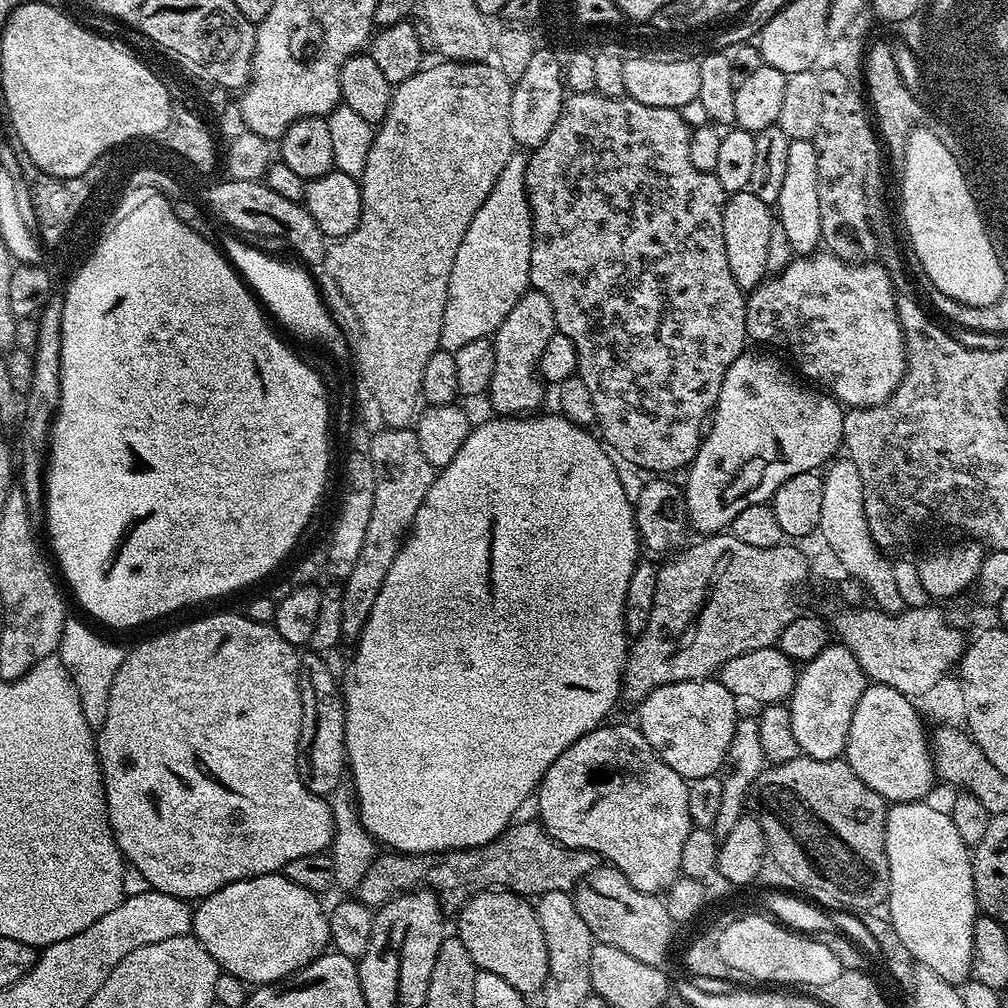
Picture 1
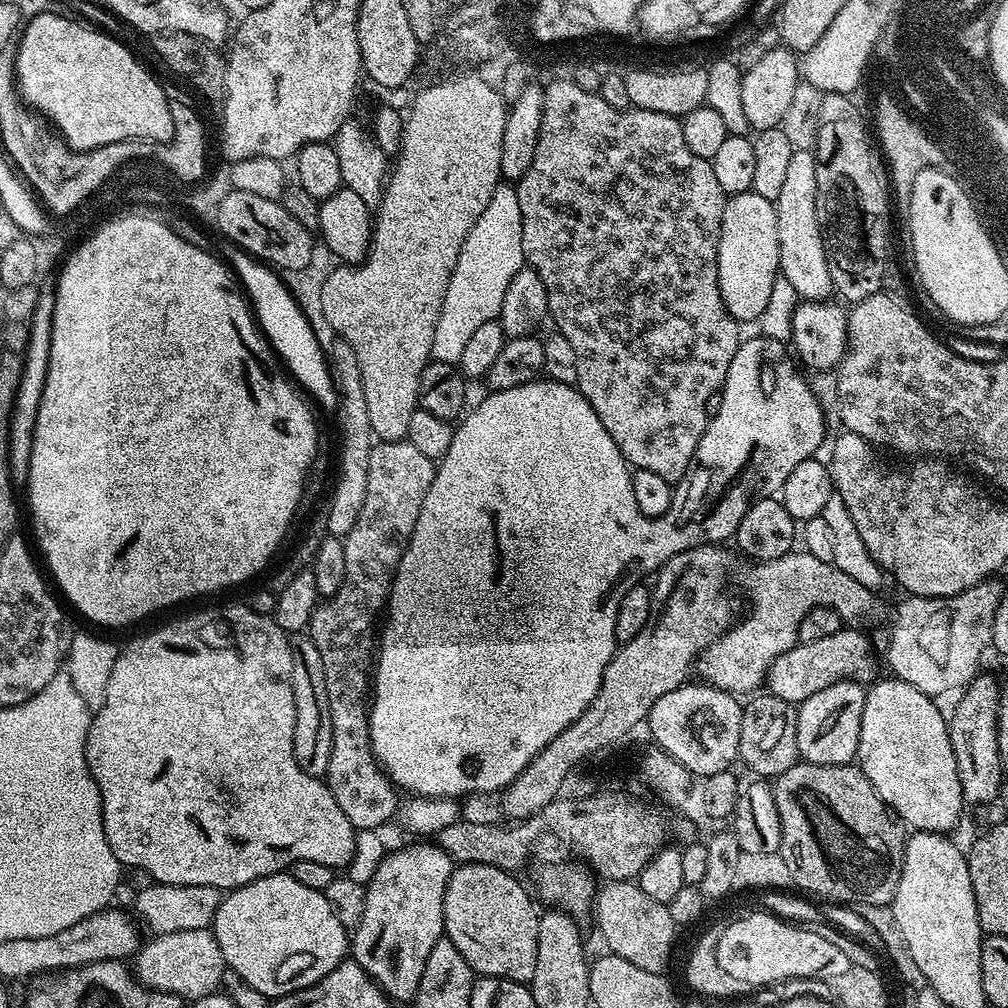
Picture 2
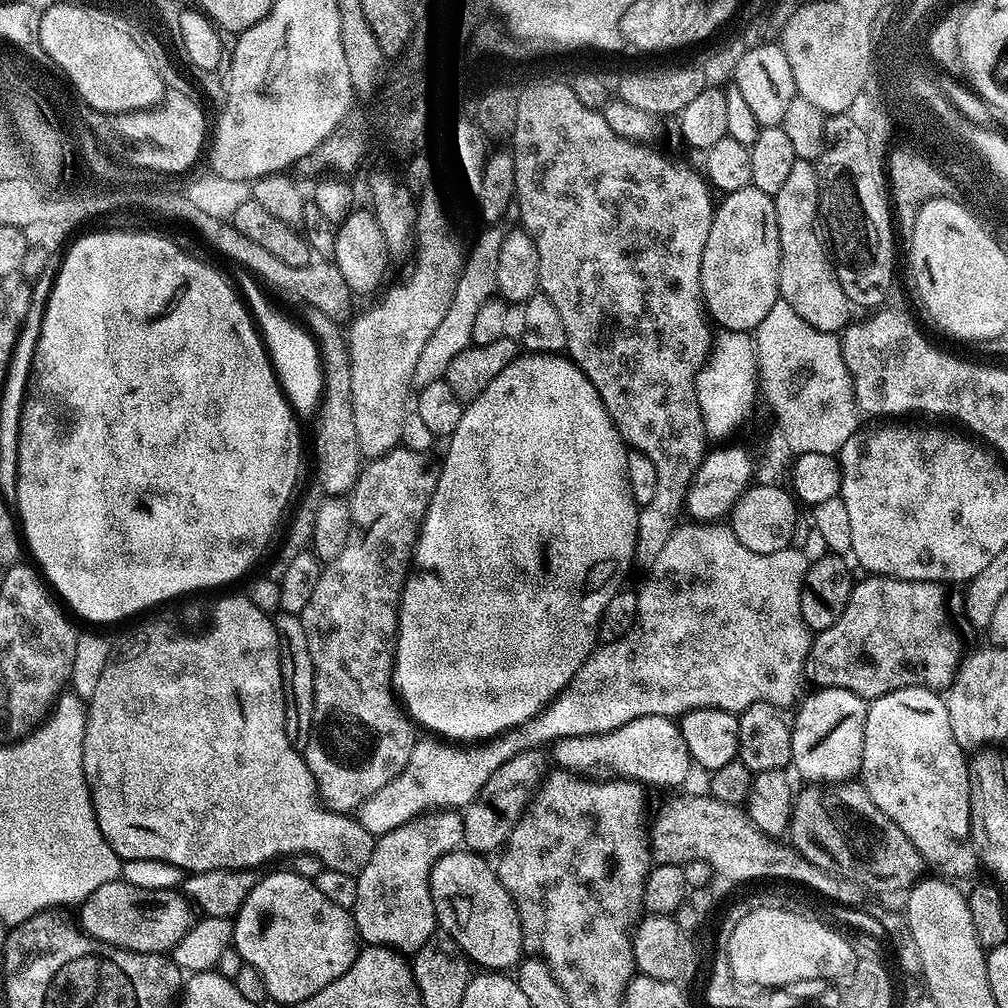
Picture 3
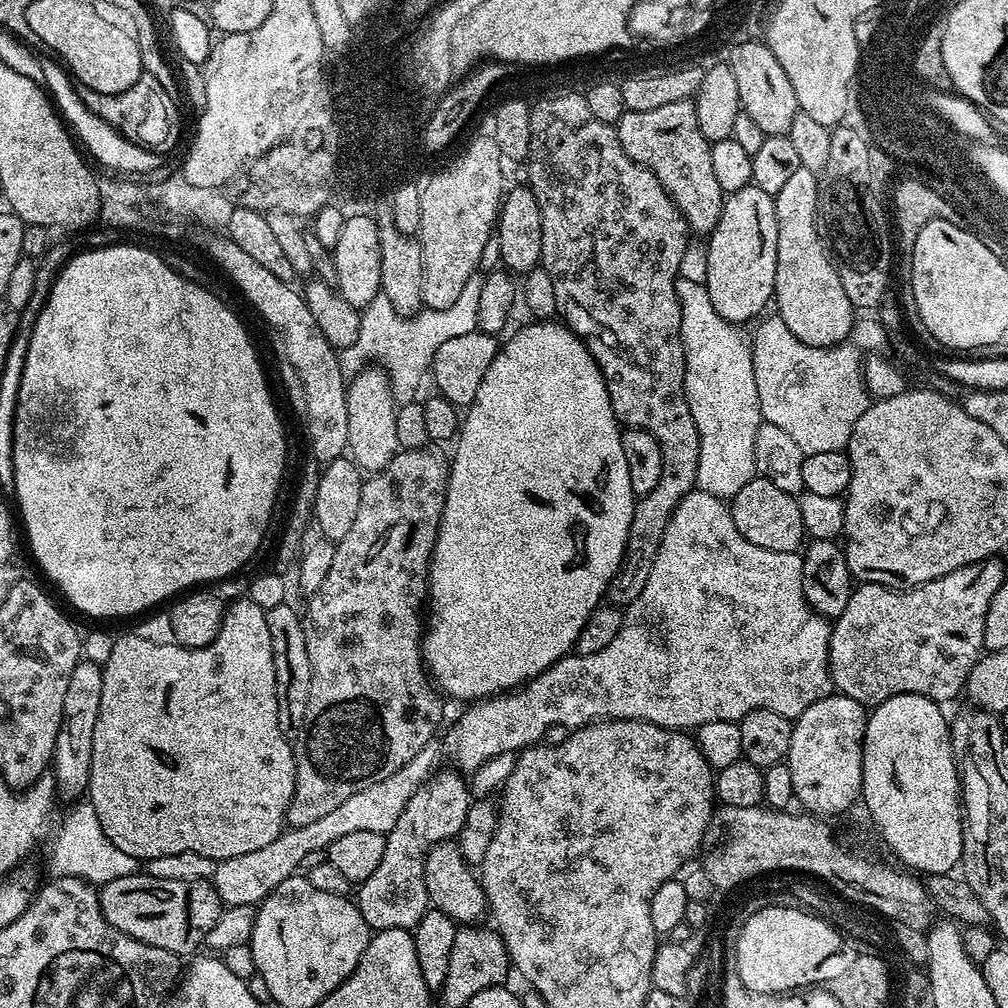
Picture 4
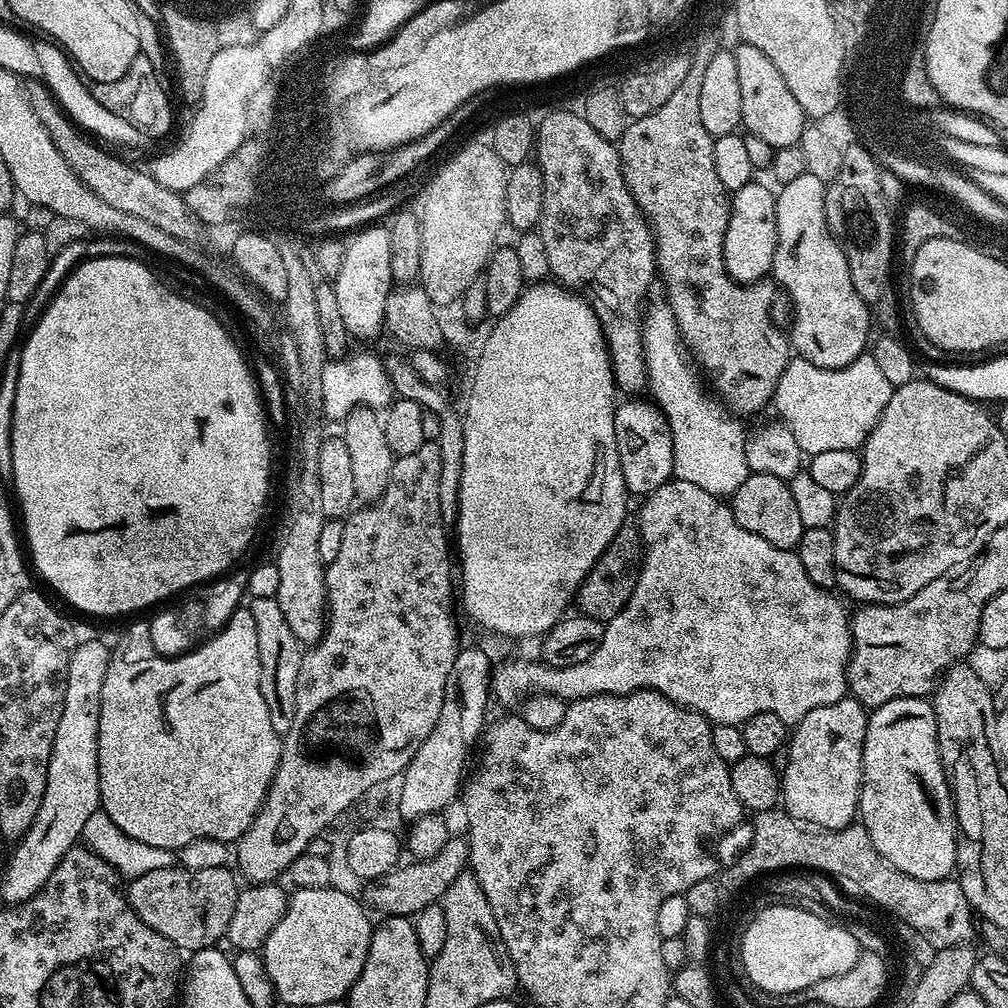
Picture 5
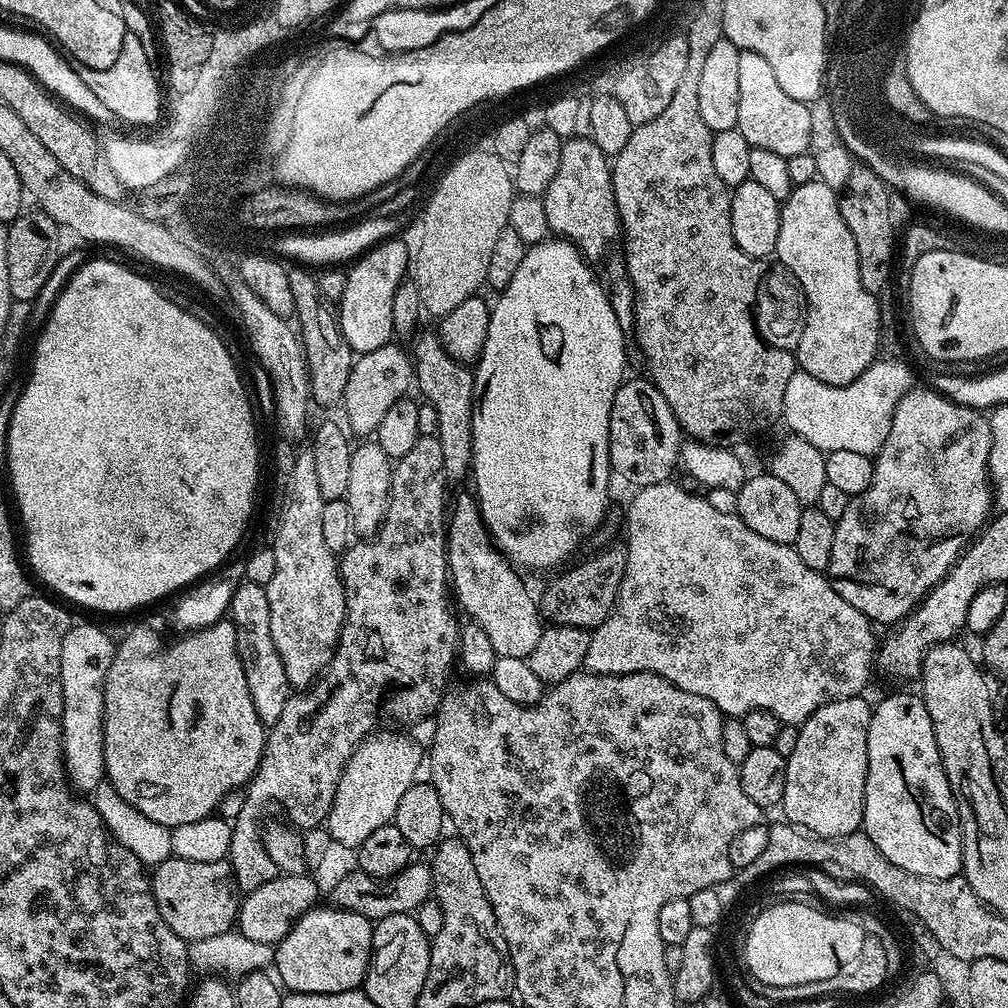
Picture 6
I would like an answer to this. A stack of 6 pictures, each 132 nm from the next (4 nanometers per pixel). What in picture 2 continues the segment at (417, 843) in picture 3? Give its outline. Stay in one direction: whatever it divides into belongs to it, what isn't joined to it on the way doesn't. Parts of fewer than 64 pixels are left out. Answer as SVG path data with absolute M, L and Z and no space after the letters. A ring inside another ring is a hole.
M416 843L420 844L408 844L381 858L372 877L366 880L366 910L362 910L362 922L358 922L350 936L351 959L362 966L369 978L397 1005L407 1005L416 996L426 958L430 950L434 950L434 942L444 936L444 894L454 867L452 857L442 851L439 843Z

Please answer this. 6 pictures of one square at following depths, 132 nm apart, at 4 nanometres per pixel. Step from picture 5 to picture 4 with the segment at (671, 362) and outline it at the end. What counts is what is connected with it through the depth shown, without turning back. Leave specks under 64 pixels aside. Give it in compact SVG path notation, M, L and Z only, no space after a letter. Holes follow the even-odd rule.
M682 274L676 279L675 292L682 310L680 340L684 350L684 393L700 436L696 485L699 491L726 500L736 496L738 490L742 490L746 482L755 479L757 475L754 448L762 414L761 403L758 402L752 345L749 337L745 337L737 325L732 325L717 314L710 302L708 287L703 281L698 282L687 274Z

